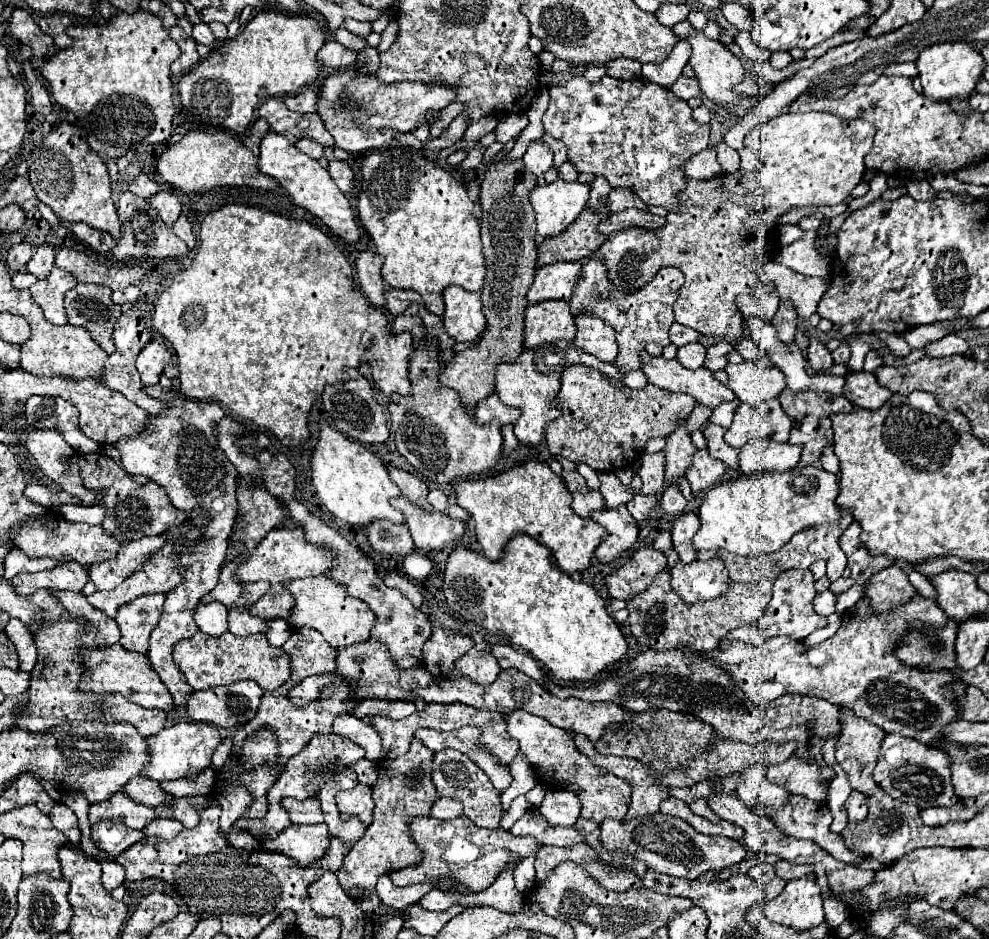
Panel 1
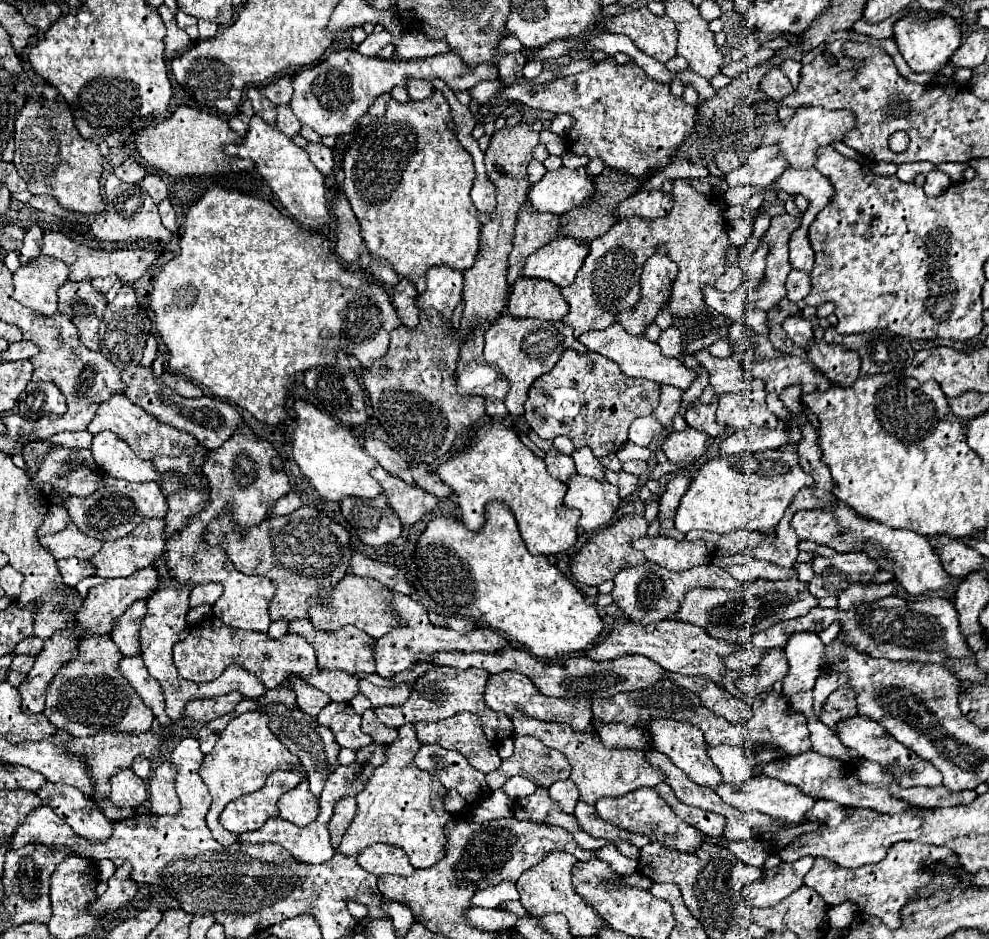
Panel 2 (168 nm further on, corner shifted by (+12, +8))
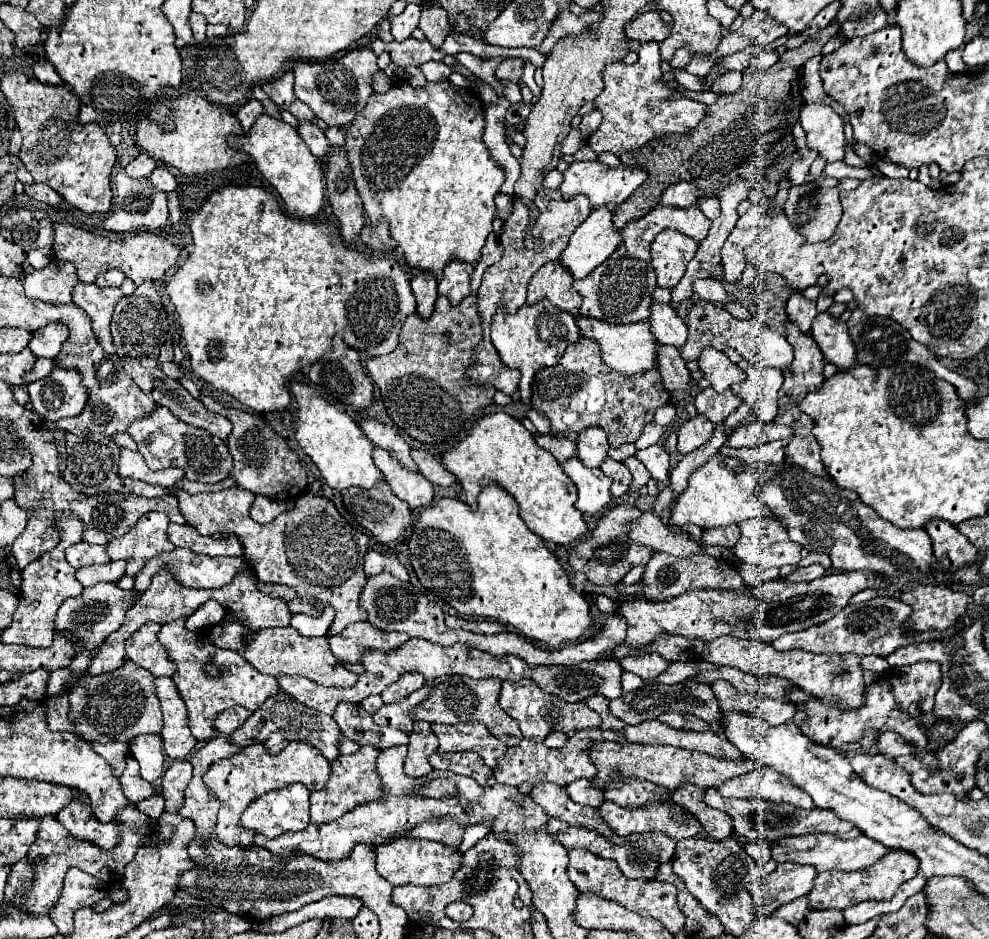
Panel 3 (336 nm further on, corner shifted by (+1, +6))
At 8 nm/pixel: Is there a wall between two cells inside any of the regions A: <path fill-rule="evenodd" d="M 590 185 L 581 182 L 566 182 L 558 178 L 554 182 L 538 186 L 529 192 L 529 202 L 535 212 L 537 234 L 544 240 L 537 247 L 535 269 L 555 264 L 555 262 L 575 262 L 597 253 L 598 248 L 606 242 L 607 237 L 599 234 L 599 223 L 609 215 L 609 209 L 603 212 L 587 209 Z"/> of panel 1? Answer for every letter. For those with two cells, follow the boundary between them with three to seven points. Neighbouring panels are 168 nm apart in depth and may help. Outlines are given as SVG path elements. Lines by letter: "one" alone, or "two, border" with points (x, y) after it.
A: two, border (585, 206), (574, 221), (559, 234), (544, 239)

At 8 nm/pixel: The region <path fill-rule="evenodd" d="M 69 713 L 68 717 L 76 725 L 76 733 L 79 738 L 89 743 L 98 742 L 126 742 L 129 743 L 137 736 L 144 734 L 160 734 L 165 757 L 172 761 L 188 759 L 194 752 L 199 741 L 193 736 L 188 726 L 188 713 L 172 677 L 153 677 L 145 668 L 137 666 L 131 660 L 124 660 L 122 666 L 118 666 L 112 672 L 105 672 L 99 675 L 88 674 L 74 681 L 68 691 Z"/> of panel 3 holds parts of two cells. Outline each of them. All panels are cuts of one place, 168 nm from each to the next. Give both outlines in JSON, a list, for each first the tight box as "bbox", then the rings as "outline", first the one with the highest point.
[{"bbox":[67,660,163,744],"outline":[[[124,660],[123,665],[118,666],[112,672],[99,675],[86,673],[85,676],[74,681],[67,696],[69,702],[68,717],[76,725],[77,736],[89,743],[105,744],[113,741],[129,743],[131,740],[137,739],[137,736],[160,734],[163,729],[163,714],[154,686],[153,674],[145,671],[145,668],[137,666],[131,660]]]},{"bbox":[154,677,199,761],"outline":[[[154,677],[154,686],[163,714],[161,730],[165,757],[172,761],[188,759],[199,741],[188,726],[188,713],[172,677]]]}]

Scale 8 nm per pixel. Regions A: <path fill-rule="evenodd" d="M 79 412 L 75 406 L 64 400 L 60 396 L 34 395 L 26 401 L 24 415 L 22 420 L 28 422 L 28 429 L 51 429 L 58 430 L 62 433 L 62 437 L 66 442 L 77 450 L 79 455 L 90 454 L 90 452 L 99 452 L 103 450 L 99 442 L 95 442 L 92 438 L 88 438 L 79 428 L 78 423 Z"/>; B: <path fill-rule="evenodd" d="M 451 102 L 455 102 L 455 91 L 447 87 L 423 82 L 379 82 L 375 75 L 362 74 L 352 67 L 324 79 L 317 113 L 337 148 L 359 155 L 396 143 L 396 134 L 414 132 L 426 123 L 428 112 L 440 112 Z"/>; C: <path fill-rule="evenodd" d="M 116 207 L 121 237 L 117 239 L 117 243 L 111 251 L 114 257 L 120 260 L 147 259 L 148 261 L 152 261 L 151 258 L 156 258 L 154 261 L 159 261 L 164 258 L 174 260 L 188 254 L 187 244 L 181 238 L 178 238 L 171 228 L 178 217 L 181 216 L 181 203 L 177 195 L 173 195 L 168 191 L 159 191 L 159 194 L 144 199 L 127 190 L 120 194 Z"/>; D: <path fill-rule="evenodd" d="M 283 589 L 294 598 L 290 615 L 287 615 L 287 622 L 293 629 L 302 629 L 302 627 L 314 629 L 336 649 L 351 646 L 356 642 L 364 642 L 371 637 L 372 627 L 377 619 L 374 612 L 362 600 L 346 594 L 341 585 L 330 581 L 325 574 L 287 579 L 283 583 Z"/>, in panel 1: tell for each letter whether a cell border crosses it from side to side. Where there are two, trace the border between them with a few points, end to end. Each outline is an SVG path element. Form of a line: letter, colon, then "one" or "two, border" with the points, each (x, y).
A: one
B: one
C: two, border (149, 199), (149, 203), (156, 210), (157, 216), (165, 225), (170, 227)
D: one

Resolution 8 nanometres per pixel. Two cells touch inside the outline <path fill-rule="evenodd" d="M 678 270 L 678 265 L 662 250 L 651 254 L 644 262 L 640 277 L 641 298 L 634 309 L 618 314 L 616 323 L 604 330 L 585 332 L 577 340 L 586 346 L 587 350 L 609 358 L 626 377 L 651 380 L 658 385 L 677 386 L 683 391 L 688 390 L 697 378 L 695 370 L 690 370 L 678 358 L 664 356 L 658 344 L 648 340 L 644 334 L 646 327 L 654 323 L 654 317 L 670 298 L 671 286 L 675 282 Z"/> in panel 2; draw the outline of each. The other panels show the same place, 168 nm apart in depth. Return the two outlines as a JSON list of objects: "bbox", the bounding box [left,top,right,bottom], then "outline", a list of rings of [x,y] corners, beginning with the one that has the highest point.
[{"bbox":[616,250,678,334],"outline":[[[662,250],[651,254],[644,262],[640,277],[640,301],[634,309],[618,314],[616,322],[632,334],[644,334],[646,327],[654,323],[654,317],[670,298],[678,270],[678,265]]]},{"bbox":[577,322,697,391],"outline":[[[618,322],[604,328],[604,330],[592,330],[585,332],[577,339],[587,350],[601,354],[619,367],[626,377],[639,378],[657,382],[658,385],[677,386],[686,391],[697,378],[695,370],[686,367],[682,360],[664,356],[656,342],[651,342],[645,334],[635,335],[626,331]]]}]

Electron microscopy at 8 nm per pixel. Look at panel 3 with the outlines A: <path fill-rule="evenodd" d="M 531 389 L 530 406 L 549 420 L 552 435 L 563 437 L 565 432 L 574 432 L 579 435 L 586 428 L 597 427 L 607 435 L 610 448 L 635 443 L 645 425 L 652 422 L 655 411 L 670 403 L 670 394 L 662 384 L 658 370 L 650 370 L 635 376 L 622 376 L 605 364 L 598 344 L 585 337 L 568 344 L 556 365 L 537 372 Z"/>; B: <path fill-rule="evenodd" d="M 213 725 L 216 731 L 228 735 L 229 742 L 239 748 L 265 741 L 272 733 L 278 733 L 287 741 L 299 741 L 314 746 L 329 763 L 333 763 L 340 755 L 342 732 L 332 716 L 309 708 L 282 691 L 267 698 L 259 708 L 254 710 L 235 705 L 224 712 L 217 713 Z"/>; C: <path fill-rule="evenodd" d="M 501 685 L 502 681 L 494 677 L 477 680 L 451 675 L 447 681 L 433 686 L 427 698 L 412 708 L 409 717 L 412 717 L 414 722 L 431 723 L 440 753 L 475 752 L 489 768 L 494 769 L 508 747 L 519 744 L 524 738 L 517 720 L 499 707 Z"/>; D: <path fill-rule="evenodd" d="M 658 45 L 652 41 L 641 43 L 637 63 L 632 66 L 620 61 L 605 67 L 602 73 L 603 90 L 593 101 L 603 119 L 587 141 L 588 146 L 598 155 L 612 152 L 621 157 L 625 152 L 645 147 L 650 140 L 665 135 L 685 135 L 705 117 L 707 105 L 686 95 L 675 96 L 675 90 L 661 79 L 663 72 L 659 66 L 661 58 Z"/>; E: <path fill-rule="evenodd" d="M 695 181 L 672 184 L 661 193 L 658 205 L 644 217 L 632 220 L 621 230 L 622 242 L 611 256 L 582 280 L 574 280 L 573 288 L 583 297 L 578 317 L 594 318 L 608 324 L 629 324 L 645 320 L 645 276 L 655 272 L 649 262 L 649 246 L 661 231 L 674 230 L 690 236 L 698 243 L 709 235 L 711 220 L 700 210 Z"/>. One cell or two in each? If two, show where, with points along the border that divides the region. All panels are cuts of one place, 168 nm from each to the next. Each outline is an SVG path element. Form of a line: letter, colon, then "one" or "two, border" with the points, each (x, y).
A: one
B: two, border (252, 710), (238, 727), (227, 734)
C: two, border (431, 723), (451, 724), (477, 720), (508, 746)
D: one
E: two, border (696, 203), (692, 203), (687, 207), (658, 205)

